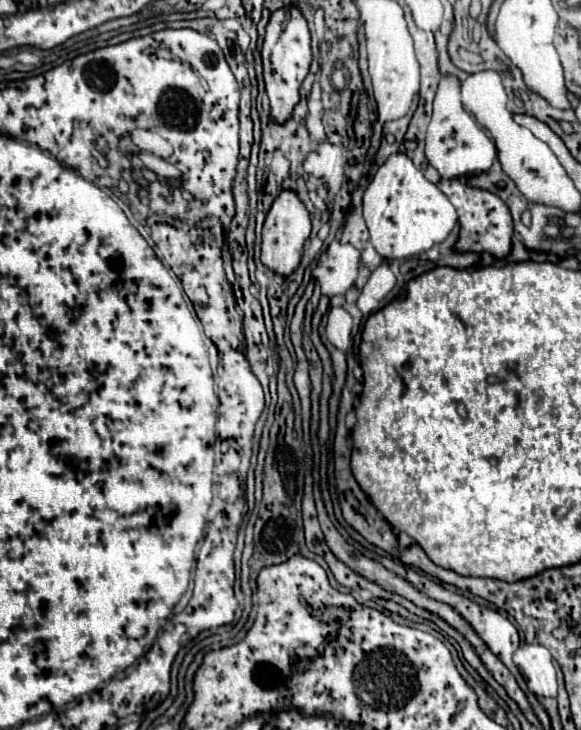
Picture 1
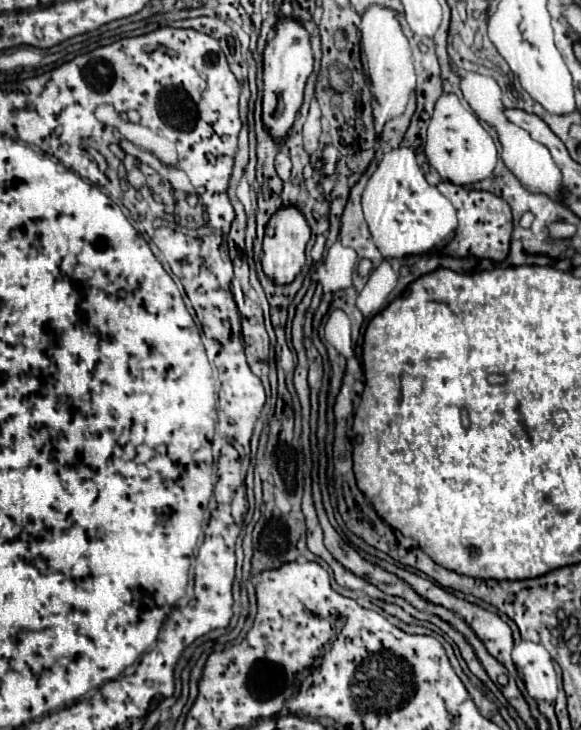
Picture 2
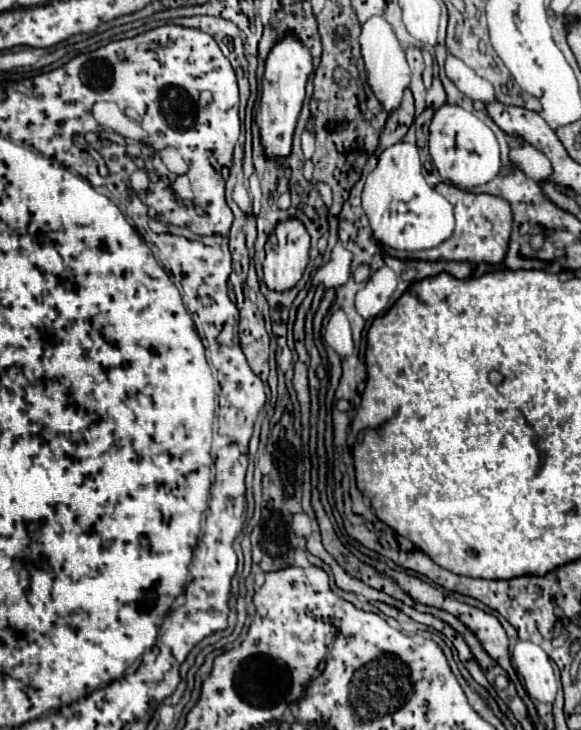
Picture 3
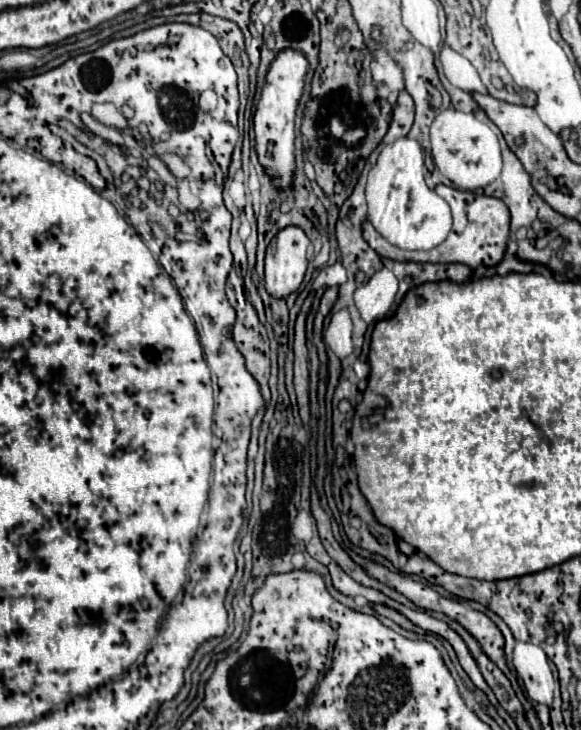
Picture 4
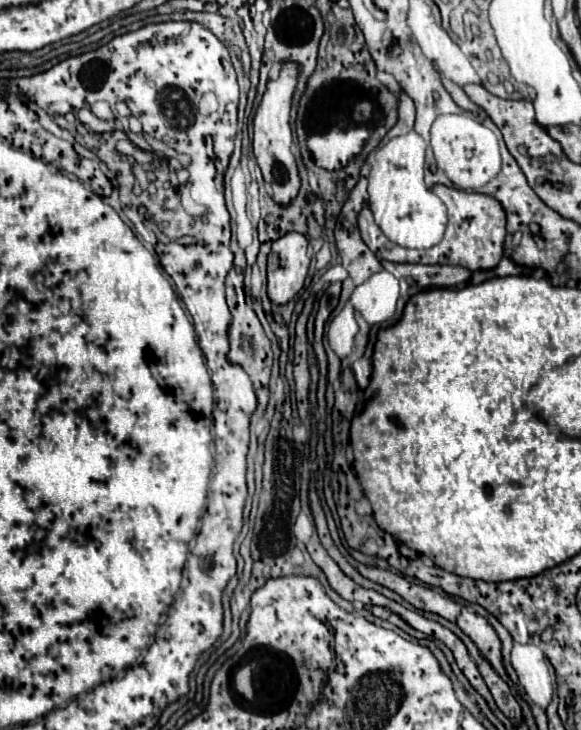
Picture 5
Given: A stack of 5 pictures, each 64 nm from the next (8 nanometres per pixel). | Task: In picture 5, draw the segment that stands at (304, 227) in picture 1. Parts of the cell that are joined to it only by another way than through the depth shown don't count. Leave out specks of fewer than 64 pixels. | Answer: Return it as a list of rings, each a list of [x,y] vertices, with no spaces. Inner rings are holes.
[[[290,232],[272,244],[268,256],[268,298],[272,304],[288,304],[302,290],[310,266],[306,248],[308,240],[298,232]]]

